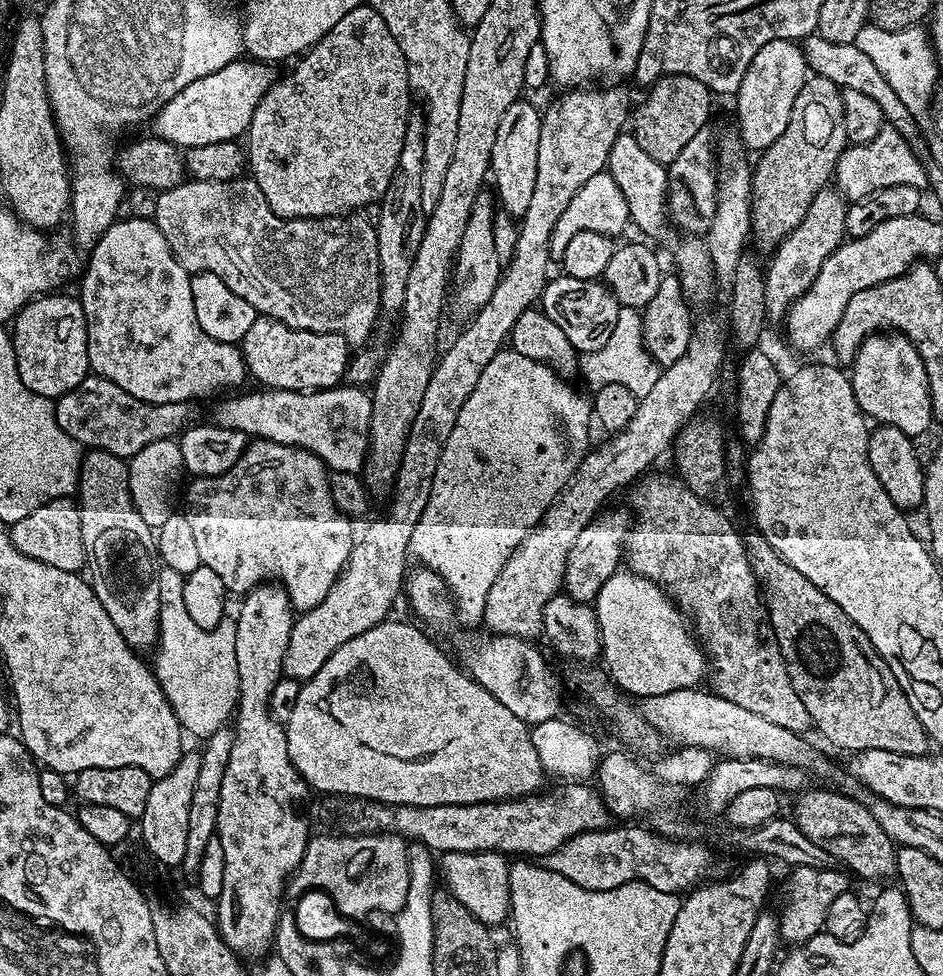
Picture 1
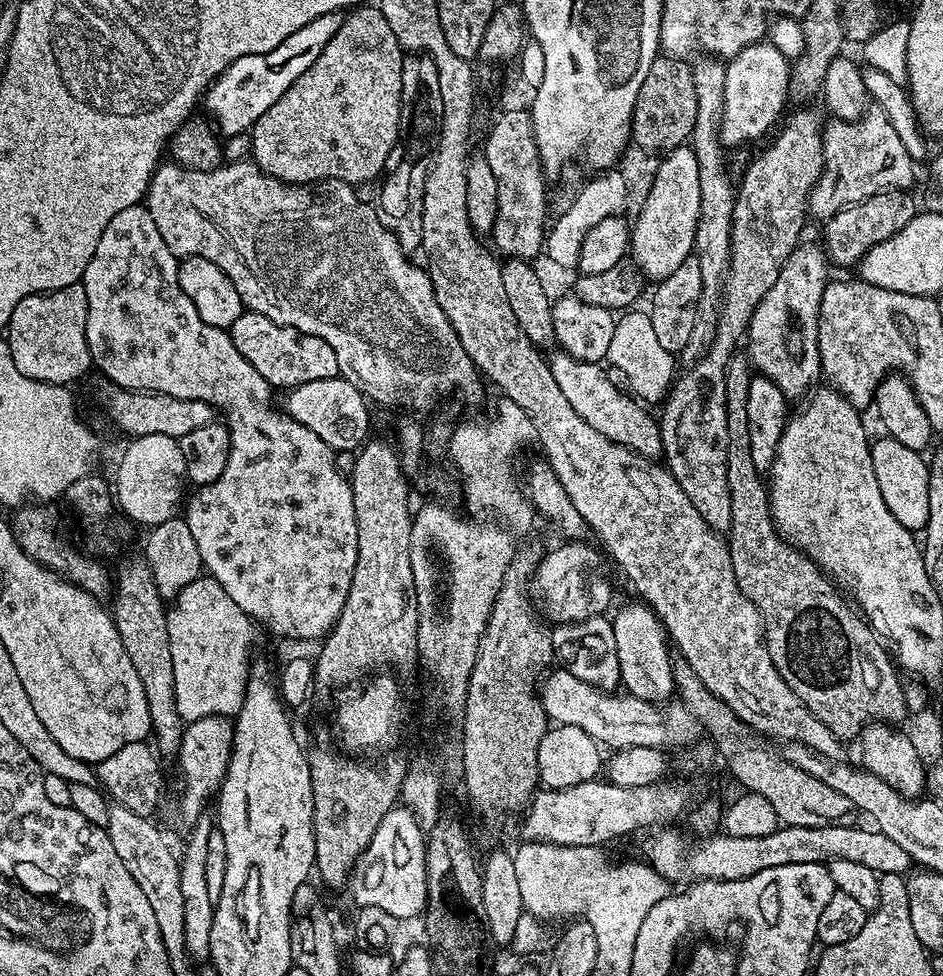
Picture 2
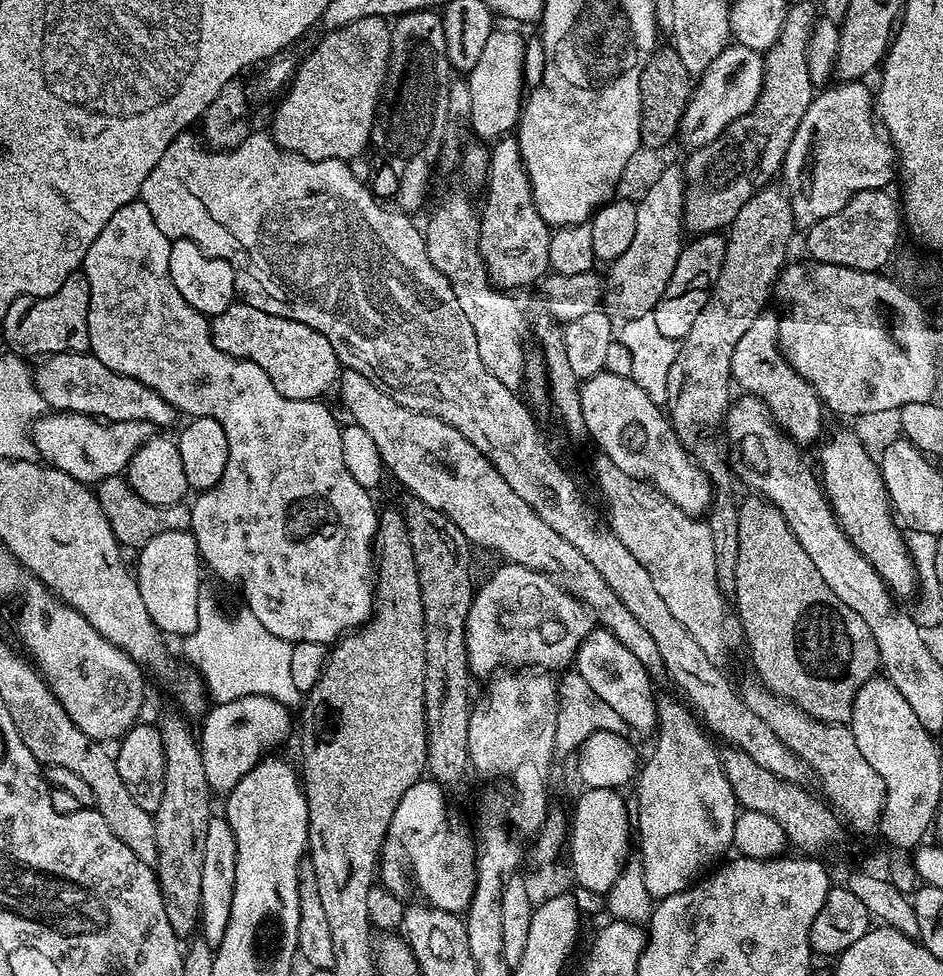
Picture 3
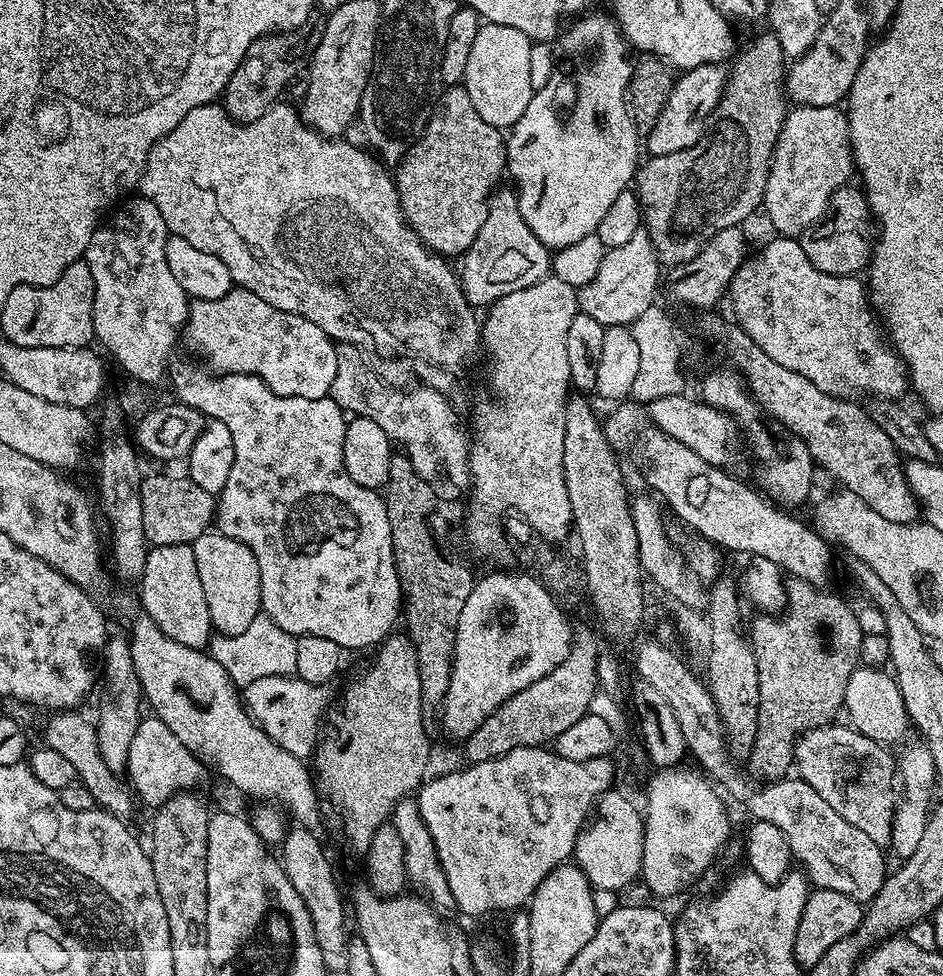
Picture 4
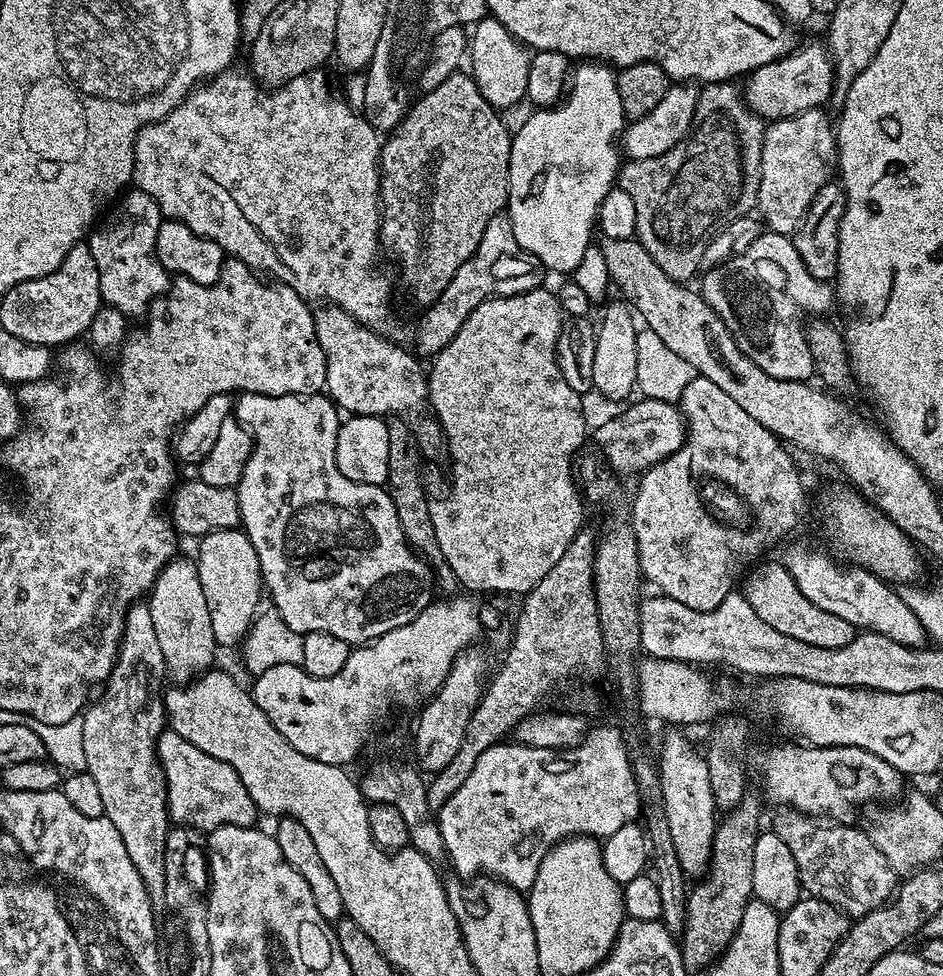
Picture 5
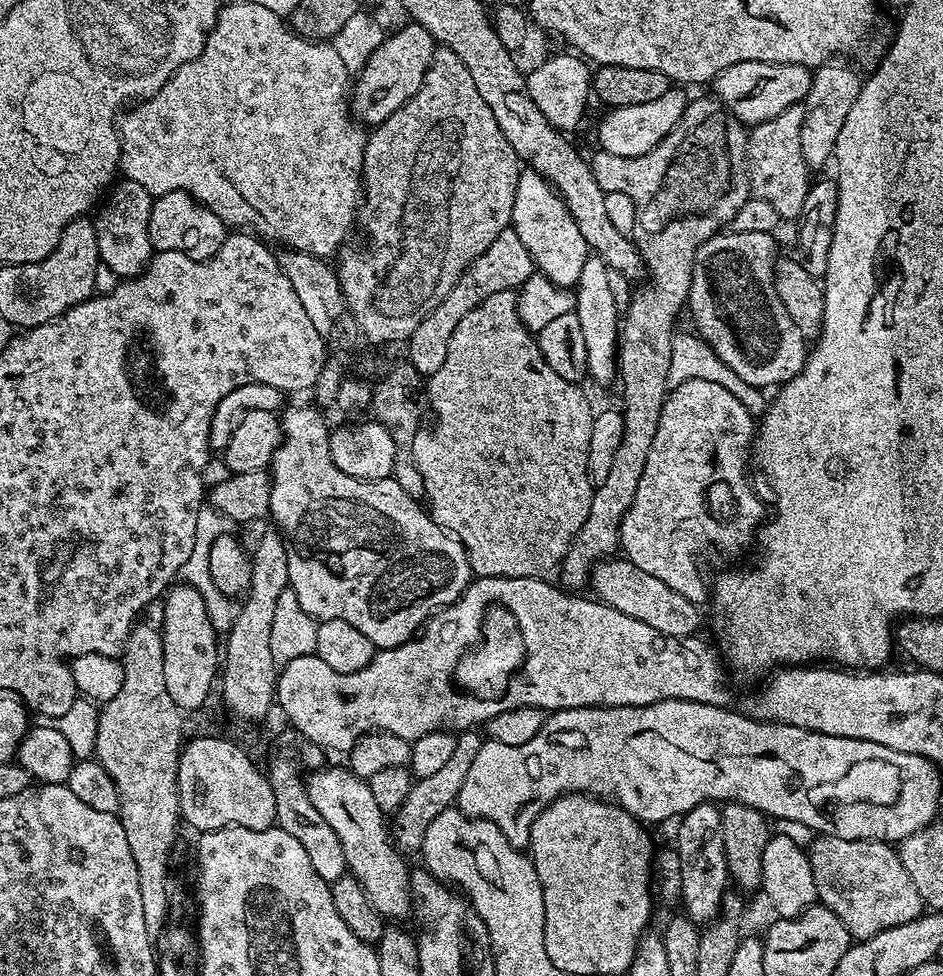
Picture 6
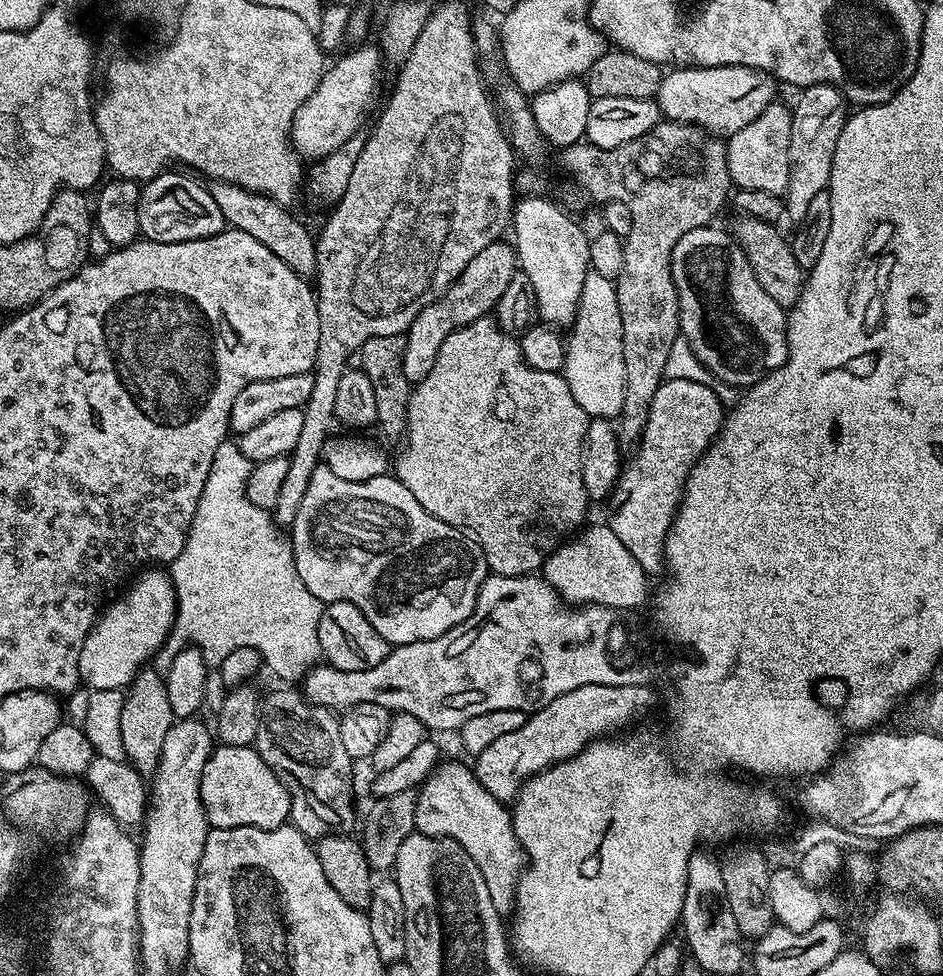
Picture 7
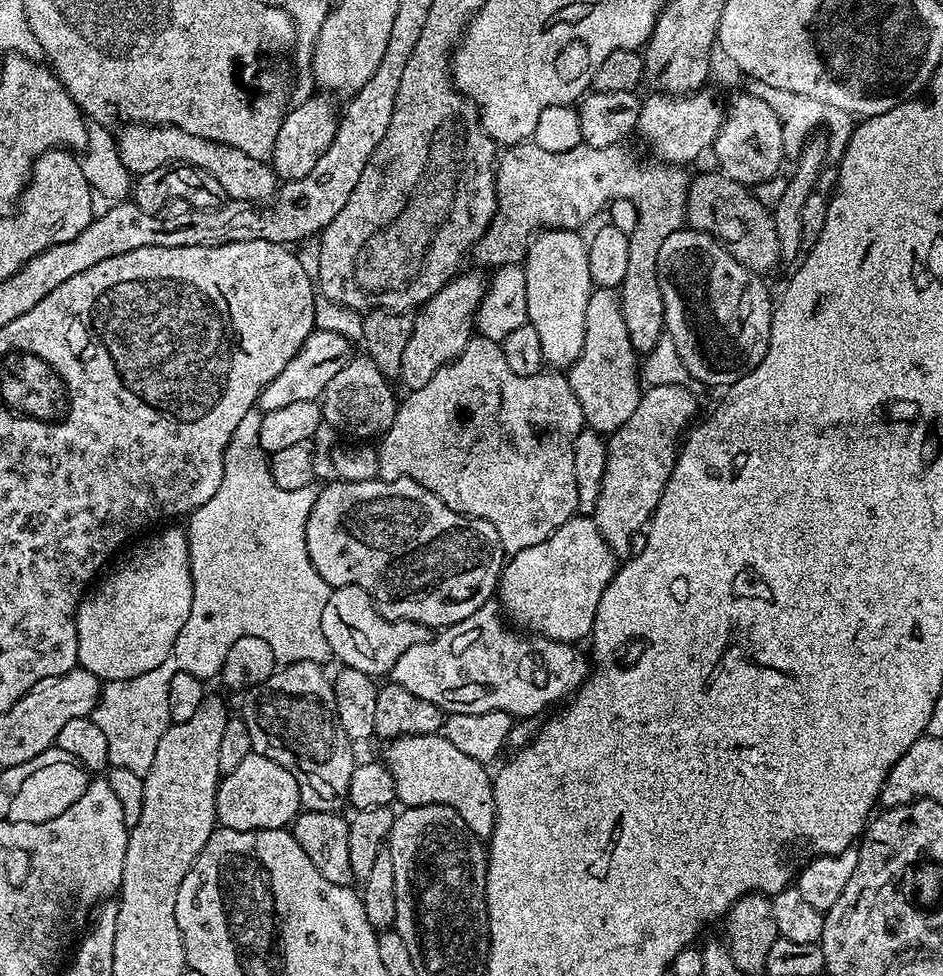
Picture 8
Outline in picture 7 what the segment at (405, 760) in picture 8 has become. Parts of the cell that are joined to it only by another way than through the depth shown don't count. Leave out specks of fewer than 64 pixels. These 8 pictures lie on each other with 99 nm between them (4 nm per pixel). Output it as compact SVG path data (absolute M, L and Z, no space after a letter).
M444 762L433 769L416 798L416 831L458 842L458 846L474 858L474 866L482 870L486 890L490 890L494 906L501 914L513 911L516 884L522 875L522 849L514 834L512 813L501 800L490 794L490 790L486 790L486 786L482 786L482 782L478 782L469 765L467 768L464 764Z

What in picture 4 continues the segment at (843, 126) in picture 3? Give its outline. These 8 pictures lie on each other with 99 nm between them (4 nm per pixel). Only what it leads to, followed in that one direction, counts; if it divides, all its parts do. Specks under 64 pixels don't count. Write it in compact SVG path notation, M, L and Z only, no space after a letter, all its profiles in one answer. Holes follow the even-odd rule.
M797 105L790 112L796 116L796 128L792 128L792 117L788 115L772 155L762 210L779 235L798 238L825 212L834 190L849 183L848 178L854 174L855 160L847 113L841 107ZM800 124L808 124L808 132L812 132L812 160L820 160L820 164L824 164L820 172L828 172L828 176L800 176L800 156L792 156L792 152L800 152L800 136L804 136L804 128L800 128ZM792 160L796 160L796 172L792 172Z

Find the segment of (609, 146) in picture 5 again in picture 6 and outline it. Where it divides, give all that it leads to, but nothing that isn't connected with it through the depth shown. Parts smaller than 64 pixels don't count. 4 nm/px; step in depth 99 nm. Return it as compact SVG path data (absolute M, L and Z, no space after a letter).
M521 171L518 190L514 194L511 227L516 229L518 238L522 238L526 250L530 250L533 265L546 279L563 288L575 289L578 274L582 274L582 266L586 266L590 249L578 226L574 226L574 218L563 198L537 172Z

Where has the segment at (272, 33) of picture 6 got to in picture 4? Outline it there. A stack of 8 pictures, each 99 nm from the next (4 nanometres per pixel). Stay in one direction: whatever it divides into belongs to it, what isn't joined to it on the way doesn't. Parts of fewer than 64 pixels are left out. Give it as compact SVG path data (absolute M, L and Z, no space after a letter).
M216 102L190 110L190 114L186 114L186 118L182 118L182 122L178 122L178 126L174 126L174 130L170 130L170 134L163 136L150 150L144 173L140 176L139 193L158 206L171 235L182 238L198 250L222 258L222 262L226 262L230 270L233 285L258 294L258 298L270 302L270 306L278 310L286 310L290 314L298 314L309 322L314 322L314 326L326 330L326 334L333 342L352 344L355 348L359 348L361 353L371 357L372 369L384 383L408 386L417 376L420 379L417 381L421 385L452 394L452 391L463 382L464 371L471 366L476 352L478 356L482 348L480 342L482 324L478 316L476 320L475 314L472 313L475 312L473 305L465 298L457 273L448 265L451 263L445 257L437 252L429 252L418 238L418 234L414 234L411 226L404 223L404 215L400 209L400 195L396 189L393 173L371 151L363 147L355 148L348 138L323 136L321 132L314 131L304 123L297 109L295 112L290 105L284 103L273 104L266 110L266 114L262 114L262 118L249 124L237 124L228 116L228 111Z

